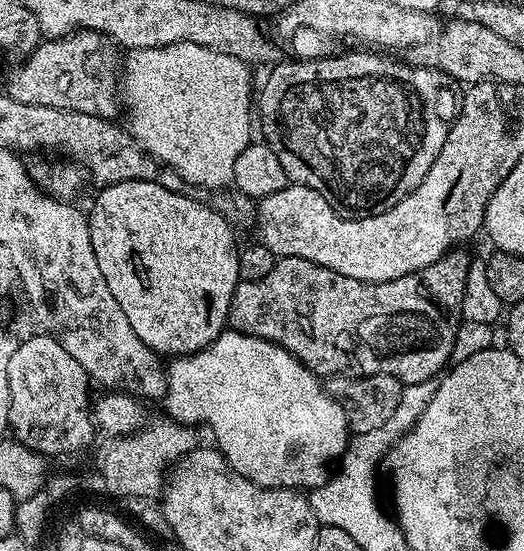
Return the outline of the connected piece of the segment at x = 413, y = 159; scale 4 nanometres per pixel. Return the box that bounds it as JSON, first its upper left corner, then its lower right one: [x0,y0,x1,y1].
[257,51,461,217]

